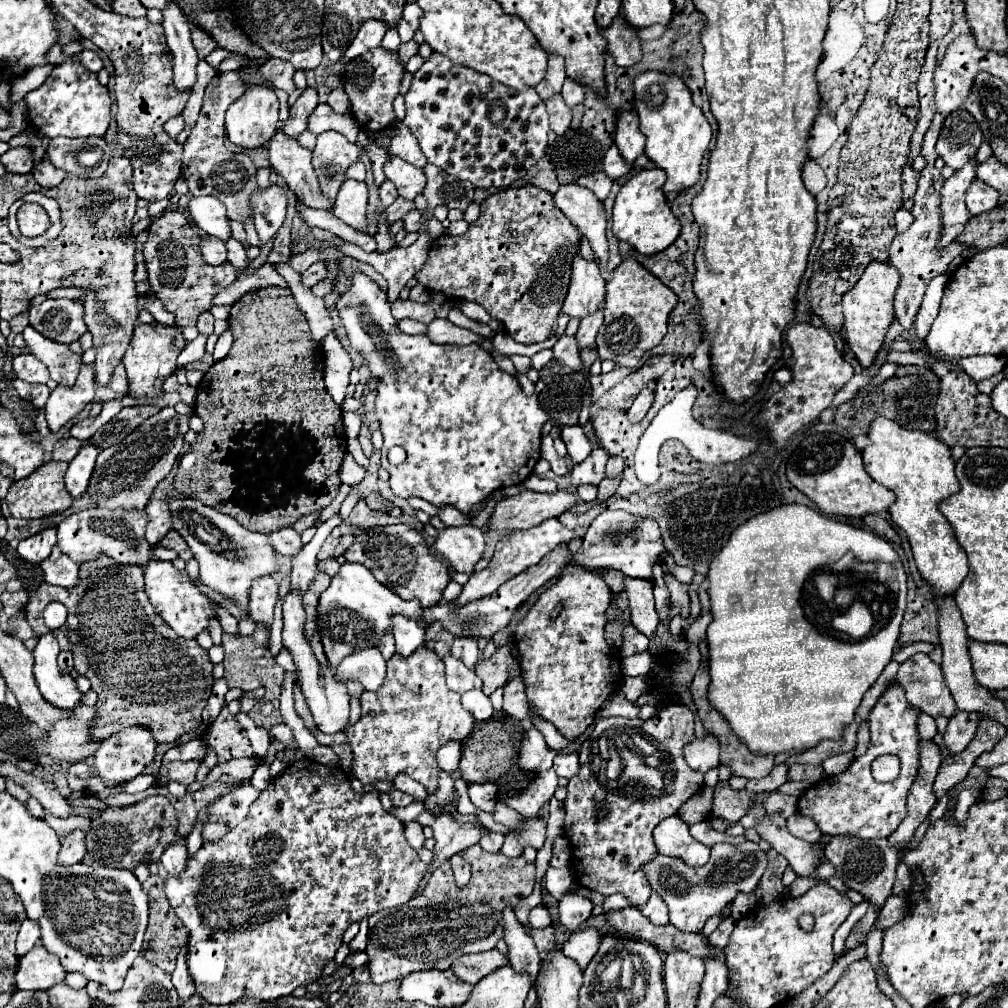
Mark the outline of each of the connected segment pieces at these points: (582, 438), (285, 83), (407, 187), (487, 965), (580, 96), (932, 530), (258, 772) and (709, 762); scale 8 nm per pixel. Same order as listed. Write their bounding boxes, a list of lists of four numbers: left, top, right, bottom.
[[560,426,592,462],[259,59,296,93],[384,156,424,200],[450,950,508,984],[562,78,584,106],[862,418,968,596],[251,763,271,791],[684,732,720,772]]

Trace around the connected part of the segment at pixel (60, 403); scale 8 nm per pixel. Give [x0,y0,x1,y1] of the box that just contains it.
[46,364,94,430]

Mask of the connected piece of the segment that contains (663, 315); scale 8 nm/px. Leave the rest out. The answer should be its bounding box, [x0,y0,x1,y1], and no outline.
[598,258,678,368]

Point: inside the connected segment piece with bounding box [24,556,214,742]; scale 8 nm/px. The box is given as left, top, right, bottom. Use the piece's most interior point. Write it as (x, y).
(143, 673)

